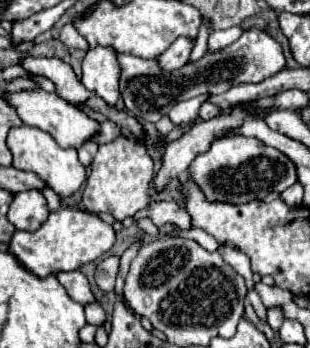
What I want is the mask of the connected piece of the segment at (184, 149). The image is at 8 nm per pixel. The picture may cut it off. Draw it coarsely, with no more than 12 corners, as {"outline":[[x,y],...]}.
{"outline":[[247,112],[193,124],[189,134],[167,144],[153,188],[163,192],[227,128]]}

